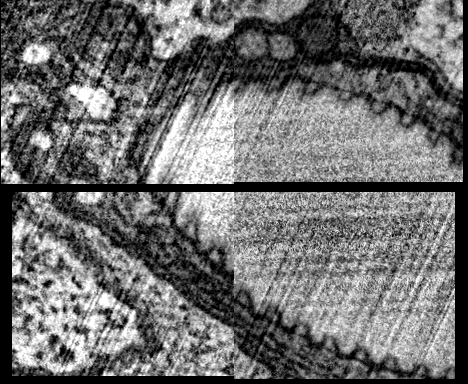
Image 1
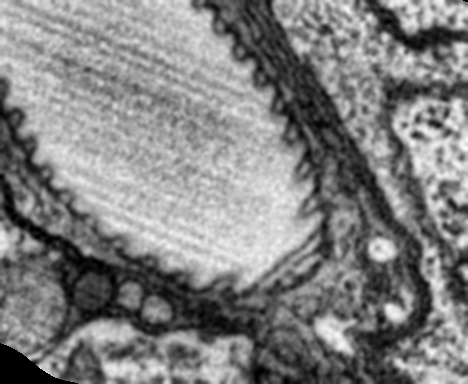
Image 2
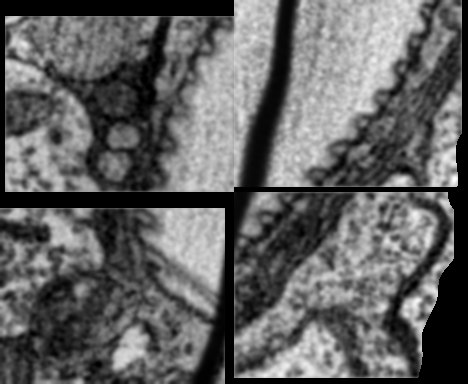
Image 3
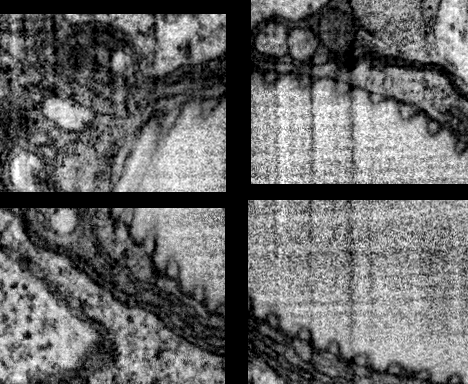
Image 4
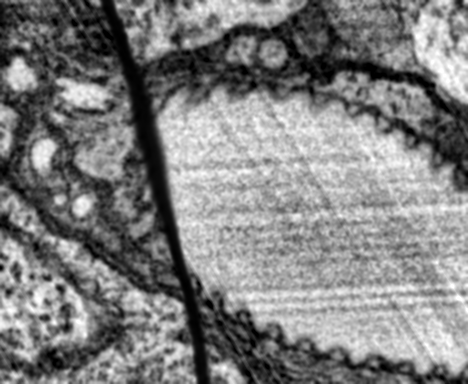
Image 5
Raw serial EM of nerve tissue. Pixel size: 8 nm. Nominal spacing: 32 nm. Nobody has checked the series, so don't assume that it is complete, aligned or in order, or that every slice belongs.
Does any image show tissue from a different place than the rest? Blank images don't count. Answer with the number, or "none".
none

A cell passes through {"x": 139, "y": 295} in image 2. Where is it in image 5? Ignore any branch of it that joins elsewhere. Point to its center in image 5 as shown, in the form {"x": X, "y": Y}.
{"x": 275, "y": 53}

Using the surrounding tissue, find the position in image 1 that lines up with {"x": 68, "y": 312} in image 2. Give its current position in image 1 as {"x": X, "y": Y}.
{"x": 330, "y": 4}

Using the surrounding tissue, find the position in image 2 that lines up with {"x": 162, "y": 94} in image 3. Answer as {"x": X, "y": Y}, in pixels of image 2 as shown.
{"x": 97, "y": 250}

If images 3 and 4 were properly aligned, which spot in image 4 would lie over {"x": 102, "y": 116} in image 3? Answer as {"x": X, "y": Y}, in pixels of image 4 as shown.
{"x": 318, "y": 24}

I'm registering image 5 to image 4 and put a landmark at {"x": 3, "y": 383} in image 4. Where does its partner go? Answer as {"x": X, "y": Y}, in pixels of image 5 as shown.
{"x": 20, "y": 365}

